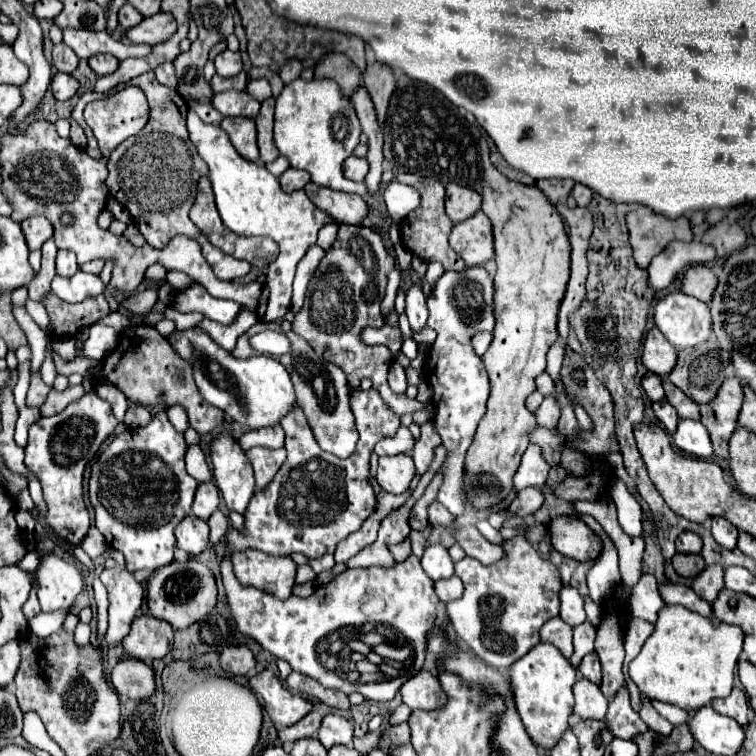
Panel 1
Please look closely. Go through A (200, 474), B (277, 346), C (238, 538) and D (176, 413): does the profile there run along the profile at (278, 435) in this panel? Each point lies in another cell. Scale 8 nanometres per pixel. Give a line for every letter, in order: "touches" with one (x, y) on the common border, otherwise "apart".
A: apart
B: apart
C: touches (284, 433)
D: apart

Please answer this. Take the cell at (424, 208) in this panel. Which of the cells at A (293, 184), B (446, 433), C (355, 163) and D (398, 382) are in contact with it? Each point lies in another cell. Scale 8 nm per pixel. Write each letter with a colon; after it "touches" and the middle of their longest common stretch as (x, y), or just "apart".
A: apart
B: touches (454, 270)
C: apart
D: apart

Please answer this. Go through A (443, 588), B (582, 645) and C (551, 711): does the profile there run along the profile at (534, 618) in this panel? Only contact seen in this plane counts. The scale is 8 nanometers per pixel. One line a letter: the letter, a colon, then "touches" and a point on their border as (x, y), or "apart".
A: touches (463, 588)
B: apart
C: touches (523, 655)

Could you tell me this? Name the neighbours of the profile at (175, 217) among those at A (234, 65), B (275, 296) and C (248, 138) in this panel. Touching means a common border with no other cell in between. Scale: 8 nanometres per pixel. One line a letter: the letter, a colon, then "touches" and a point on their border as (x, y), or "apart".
A: apart
B: touches (190, 138)
C: apart

